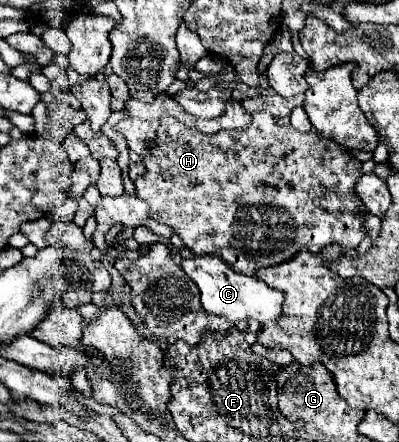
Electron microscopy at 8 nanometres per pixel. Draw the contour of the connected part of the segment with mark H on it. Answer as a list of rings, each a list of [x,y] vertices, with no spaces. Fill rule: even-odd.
[[[254,112],[252,122],[246,130],[222,130],[216,134],[202,134],[200,130],[188,128],[172,116],[164,116],[164,118],[160,118],[160,126],[156,130],[156,142],[150,148],[150,156],[146,156],[142,162],[144,162],[146,172],[136,178],[134,186],[136,186],[136,194],[148,204],[148,216],[170,226],[172,232],[180,236],[182,244],[190,252],[194,252],[194,254],[214,252],[216,256],[220,256],[228,266],[232,266],[240,274],[254,276],[254,272],[258,268],[276,266],[284,260],[290,260],[302,248],[306,248],[310,254],[318,254],[322,248],[326,248],[330,244],[338,244],[340,250],[344,254],[348,254],[350,250],[356,250],[358,244],[366,238],[364,218],[360,214],[360,208],[362,208],[360,198],[356,198],[356,194],[350,198],[350,186],[354,186],[358,176],[362,174],[362,170],[360,170],[362,164],[354,156],[350,156],[342,146],[338,146],[334,140],[320,140],[320,136],[316,136],[316,132],[304,134],[304,132],[294,130],[292,126],[278,126],[276,120],[272,116],[268,116],[268,112]]]

